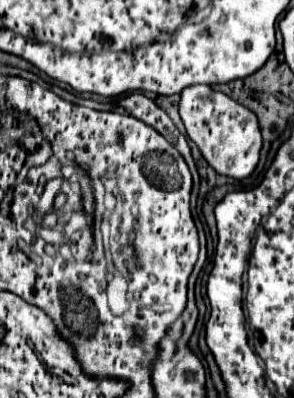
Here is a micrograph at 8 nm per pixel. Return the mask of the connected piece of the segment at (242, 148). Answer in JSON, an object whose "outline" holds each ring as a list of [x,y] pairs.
{"outline":[[[193,85],[183,89],[179,101],[179,113],[185,123],[187,135],[191,137],[191,141],[195,141],[201,155],[219,175],[245,179],[255,171],[263,139],[257,115],[253,111],[229,99],[225,93],[213,91],[209,85]]]}

